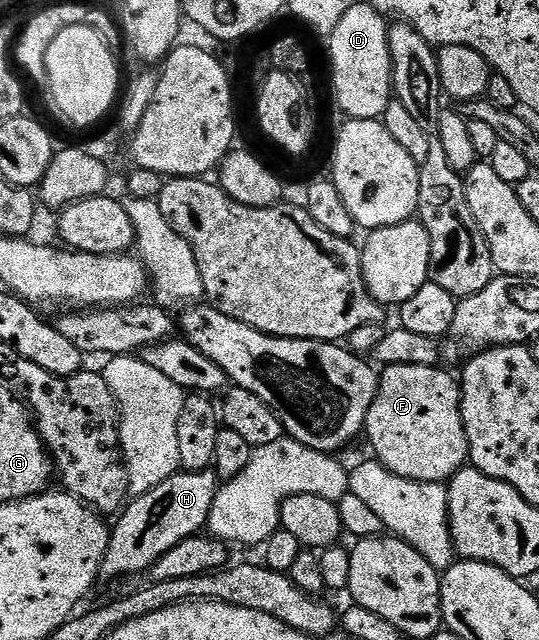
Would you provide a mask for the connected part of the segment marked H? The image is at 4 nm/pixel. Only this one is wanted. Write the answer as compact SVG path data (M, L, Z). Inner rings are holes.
M213 469L191 470L173 474L156 488L139 493L135 497L138 499L134 503L131 501L117 515L118 523L113 523L108 552L102 561L101 577L105 579L126 578L129 574L145 575L150 565L164 556L164 552L205 531L219 485L220 479Z

